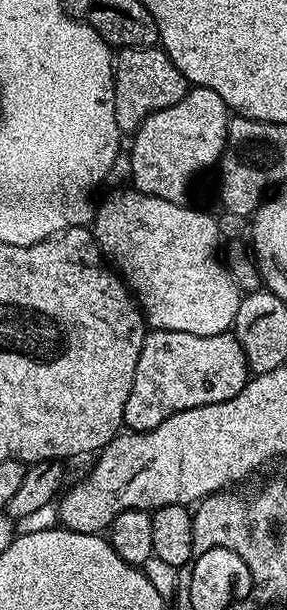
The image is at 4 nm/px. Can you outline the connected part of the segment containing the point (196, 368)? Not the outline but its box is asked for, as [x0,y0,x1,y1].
[123,329,248,432]

